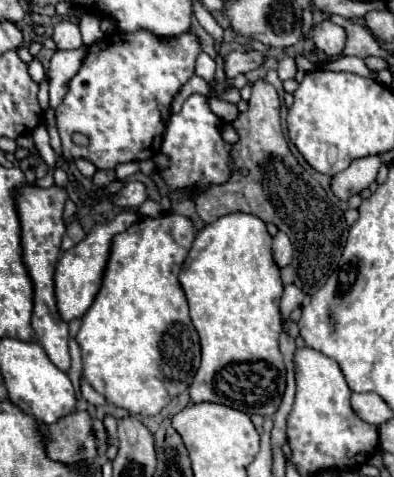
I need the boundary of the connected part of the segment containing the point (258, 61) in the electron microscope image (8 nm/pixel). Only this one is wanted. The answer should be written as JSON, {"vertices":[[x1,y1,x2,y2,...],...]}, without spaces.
{"vertices":[[231,52,225,58,225,74,229,78,235,78,239,74,245,74,249,70,259,68,265,62,265,54,263,52]]}

